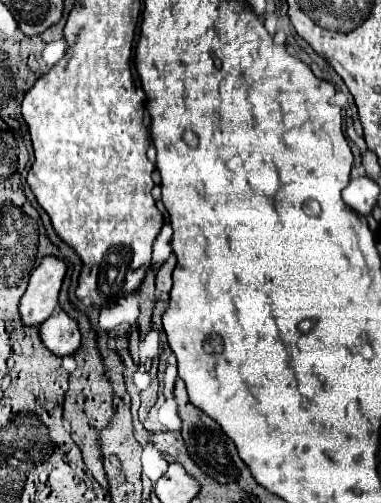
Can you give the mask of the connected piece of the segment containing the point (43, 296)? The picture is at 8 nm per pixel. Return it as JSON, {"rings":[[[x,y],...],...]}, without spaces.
{"rings":[[[47,255],[33,271],[29,287],[21,299],[19,313],[25,325],[41,325],[57,307],[67,265],[63,259]]]}

